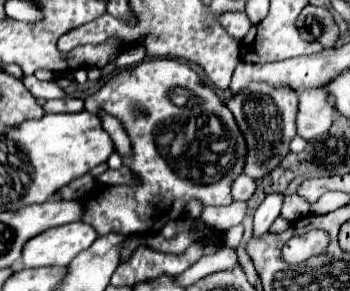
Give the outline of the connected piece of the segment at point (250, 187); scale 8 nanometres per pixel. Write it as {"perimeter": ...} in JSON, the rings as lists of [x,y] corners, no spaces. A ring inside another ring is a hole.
{"perimeter":[[[240,174],[234,182],[232,182],[232,198],[234,200],[248,200],[250,196],[252,196],[252,192],[254,192],[254,186],[256,186],[256,182],[254,180],[250,180],[248,176],[244,176],[244,174]]]}

